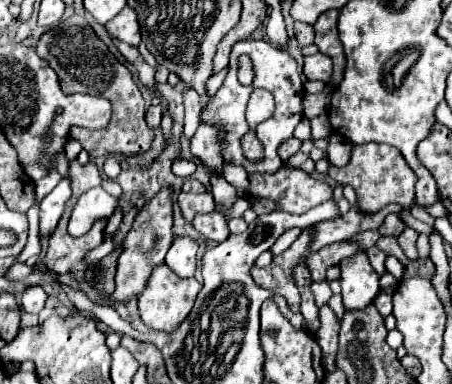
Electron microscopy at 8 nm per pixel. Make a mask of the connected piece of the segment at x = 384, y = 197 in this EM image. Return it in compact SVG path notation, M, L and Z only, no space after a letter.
M379 143L355 145L353 151L351 151L349 165L339 167L339 173L331 173L331 177L337 179L341 185L351 185L353 187L361 213L373 215L389 203L399 203L403 207L415 205L417 175L405 163L399 149L395 149L391 145L379 145Z

